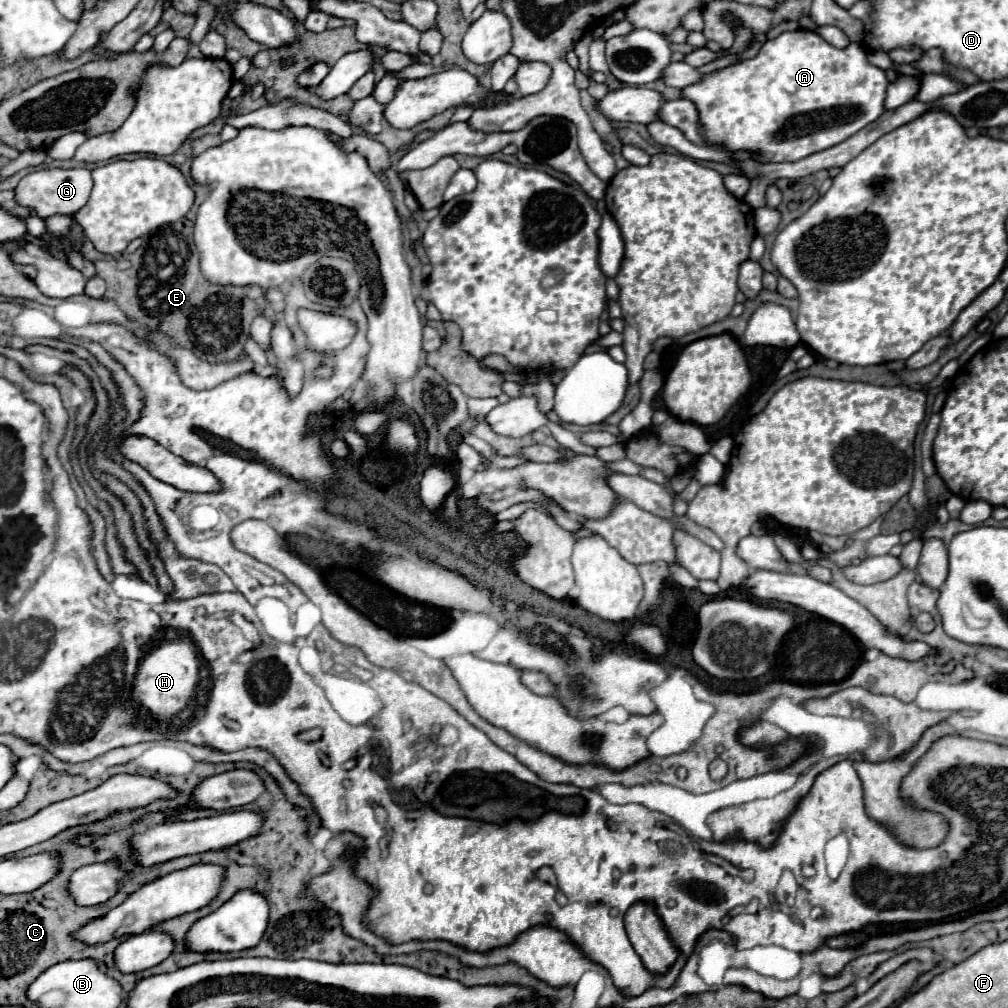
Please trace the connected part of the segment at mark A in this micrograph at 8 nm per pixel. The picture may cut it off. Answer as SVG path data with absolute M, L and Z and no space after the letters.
M794 30L766 40L756 58L728 66L704 76L704 80L682 90L700 112L700 126L706 140L720 142L728 150L750 150L766 162L790 162L836 146L884 114L886 72L866 60L860 44L836 48L818 32Z

